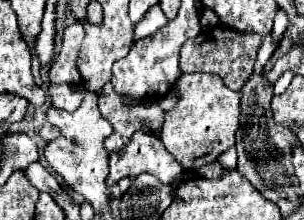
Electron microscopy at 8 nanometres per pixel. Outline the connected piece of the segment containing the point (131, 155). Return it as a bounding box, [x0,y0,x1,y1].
[106,132,176,188]

